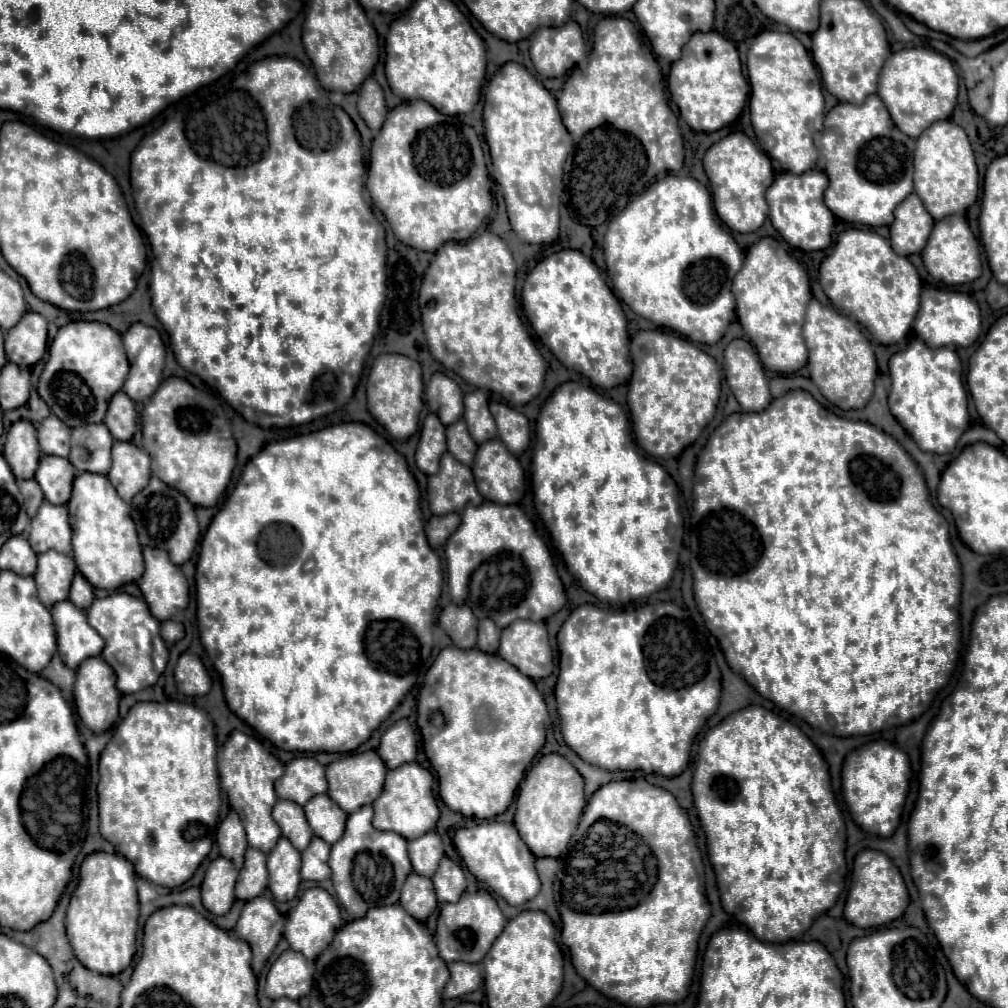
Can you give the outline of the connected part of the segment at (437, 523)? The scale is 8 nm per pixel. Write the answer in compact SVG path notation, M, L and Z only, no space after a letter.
M447 514L447 516L433 516L427 526L425 526L425 534L427 540L433 548L439 548L447 542L447 538L453 534L453 530L457 530L461 522L459 514Z

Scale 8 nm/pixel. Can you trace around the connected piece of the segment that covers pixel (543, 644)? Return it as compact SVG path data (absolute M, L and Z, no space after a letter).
M515 620L503 630L499 648L503 660L533 680L553 674L553 652L543 622Z

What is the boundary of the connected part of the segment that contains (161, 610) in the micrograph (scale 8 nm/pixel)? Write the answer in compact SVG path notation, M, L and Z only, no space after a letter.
M143 548L145 574L137 582L151 614L157 620L169 620L187 608L189 588L179 566L169 562L169 554L157 548Z

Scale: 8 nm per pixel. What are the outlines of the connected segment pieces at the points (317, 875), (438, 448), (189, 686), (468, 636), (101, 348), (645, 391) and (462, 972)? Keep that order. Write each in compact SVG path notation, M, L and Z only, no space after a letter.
M313 838L309 848L301 854L303 856L303 866L301 866L301 878L303 880L313 880L313 882L321 882L327 880L331 876L329 870L329 850L331 844L327 844L323 838Z
M429 414L423 420L419 446L415 452L417 468L423 470L425 474L435 474L439 470L439 458L445 450L447 450L445 426L441 424L441 420L435 414Z
M181 654L175 666L175 682L185 696L203 696L211 690L211 678L197 654Z
M451 606L451 608L443 610L439 626L447 632L447 636L453 640L453 644L457 648L463 648L463 650L475 648L477 622L467 606L463 606L463 608Z
M69 322L57 332L49 348L49 360L37 390L57 418L77 428L103 422L109 398L121 390L127 374L129 360L125 358L121 336L111 326L101 322Z
M639 330L631 338L631 356L633 356L633 376L631 376L631 390L627 394L627 402L631 408L633 432L639 446L655 458L677 458L683 448L691 446L701 430L713 420L717 402L721 396L721 366L715 362L713 356L695 348L689 340L681 338L679 334L667 334L659 330Z
M451 962L449 972L451 972L451 978L443 990L443 998L457 998L463 994L471 994L479 988L479 984L483 980L481 964Z

